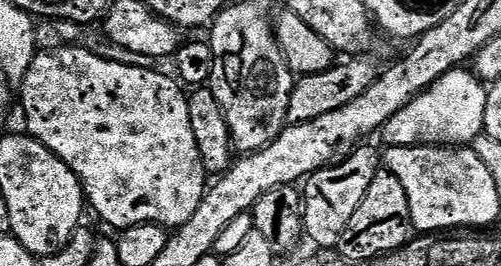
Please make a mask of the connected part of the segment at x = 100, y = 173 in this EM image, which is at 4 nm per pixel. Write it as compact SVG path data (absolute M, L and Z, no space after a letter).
M71 45L38 53L27 76L19 83L19 102L21 98L21 110L25 113L26 127L24 126L24 129L29 137L39 140L39 144L43 144L56 158L63 160L63 164L67 164L67 168L71 168L71 172L81 182L86 203L91 210L93 206L94 212L107 225L114 226L114 231L117 232L148 222L166 228L176 228L187 224L187 220L191 220L191 216L195 216L195 208L199 208L207 189L207 175L203 168L203 160L199 156L199 144L195 144L195 132L191 132L191 112L186 91L172 77L169 79L167 75L160 74L159 71L160 69L157 68L148 70L147 68L127 67L124 64L112 63L111 60L105 60L83 47Z

